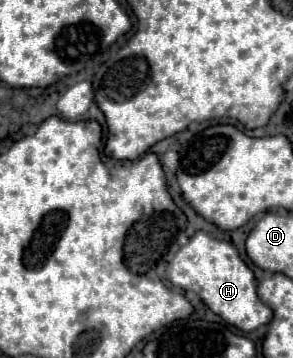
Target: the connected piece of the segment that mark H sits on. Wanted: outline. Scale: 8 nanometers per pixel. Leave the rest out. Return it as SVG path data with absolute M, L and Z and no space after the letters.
M197 231L187 245L183 245L171 259L165 277L179 289L195 291L201 295L205 305L221 315L227 323L241 331L255 331L259 325L271 321L273 311L257 297L257 285L253 271L243 263L239 251L231 241L215 239L205 231Z

